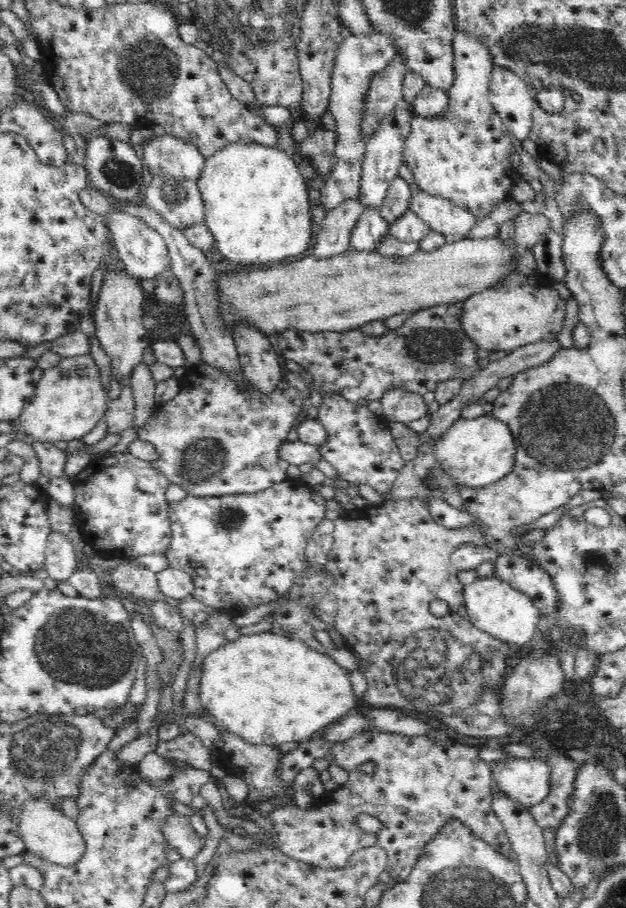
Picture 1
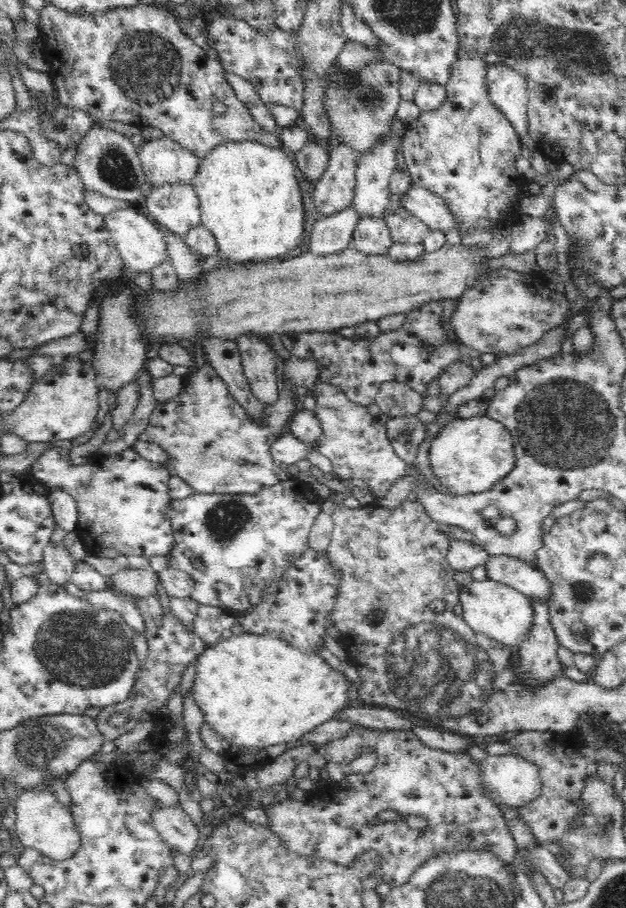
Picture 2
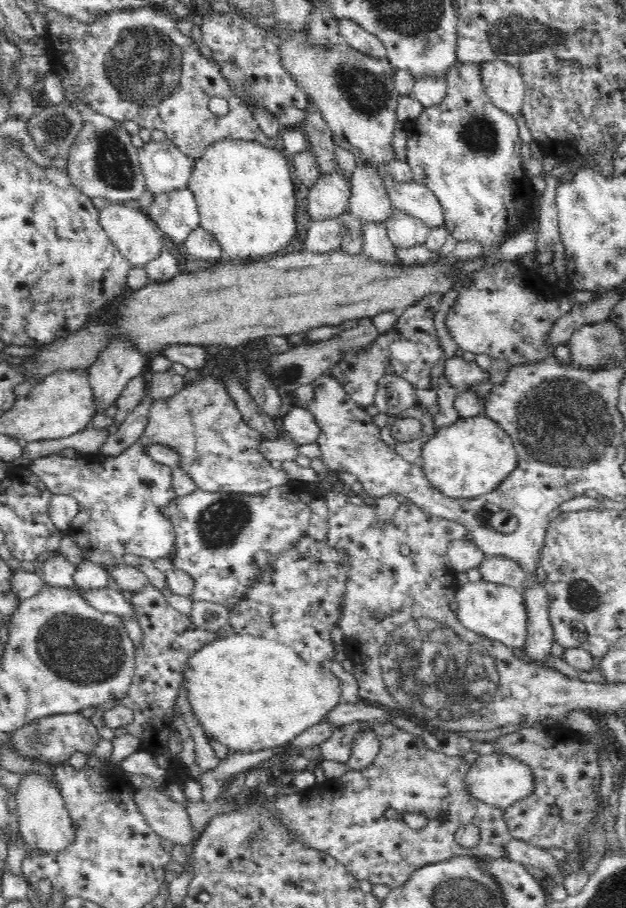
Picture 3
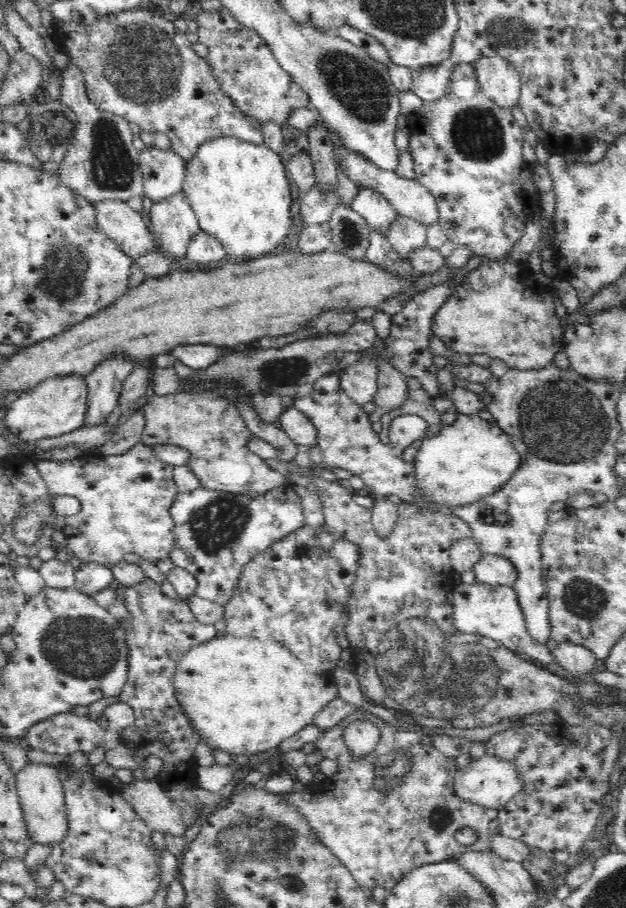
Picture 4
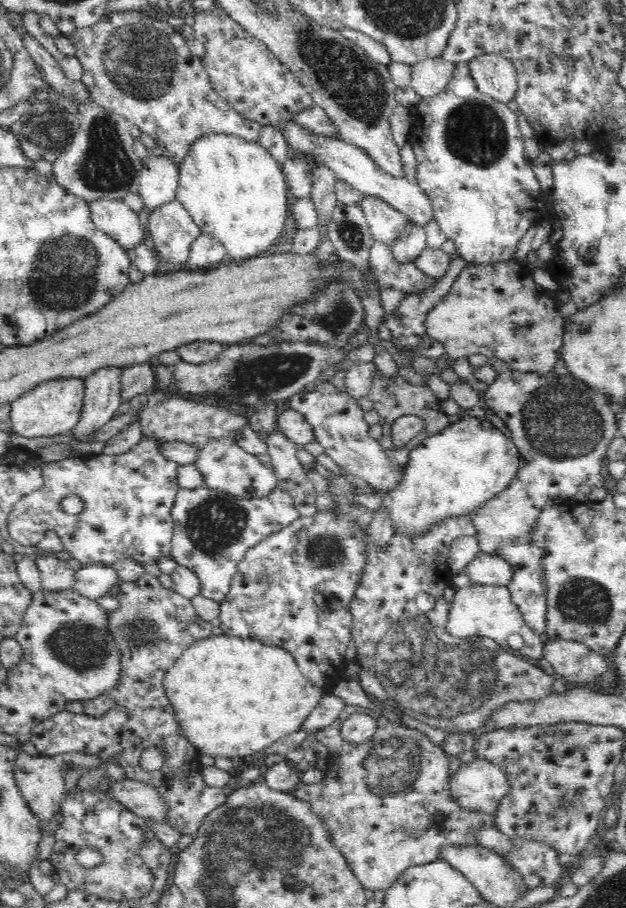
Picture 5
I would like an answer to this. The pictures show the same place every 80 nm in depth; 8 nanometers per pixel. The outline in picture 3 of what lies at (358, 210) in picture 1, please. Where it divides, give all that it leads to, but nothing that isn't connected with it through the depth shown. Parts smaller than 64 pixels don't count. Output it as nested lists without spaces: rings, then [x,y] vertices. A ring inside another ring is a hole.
[[[337,218],[311,222],[306,238],[304,238],[304,251],[312,254],[324,254],[339,248],[342,238],[342,225]]]

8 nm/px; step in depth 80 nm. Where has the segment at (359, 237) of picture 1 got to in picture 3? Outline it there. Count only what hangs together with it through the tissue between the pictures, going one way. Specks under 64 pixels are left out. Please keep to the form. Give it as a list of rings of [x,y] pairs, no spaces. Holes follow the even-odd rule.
[[[363,222],[361,230],[364,238],[364,254],[376,262],[383,262],[388,266],[404,268],[403,260],[396,254],[397,248],[389,240],[385,225],[374,222]]]

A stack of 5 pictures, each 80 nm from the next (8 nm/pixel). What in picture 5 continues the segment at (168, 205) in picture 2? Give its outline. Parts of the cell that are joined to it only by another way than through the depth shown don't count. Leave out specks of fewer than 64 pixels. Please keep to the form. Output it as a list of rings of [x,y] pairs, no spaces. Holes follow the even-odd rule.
[[[178,200],[152,210],[148,216],[148,234],[152,236],[153,250],[156,250],[158,258],[176,266],[186,264],[189,259],[190,250],[193,243],[203,234],[202,230],[191,220],[186,209],[179,204]]]

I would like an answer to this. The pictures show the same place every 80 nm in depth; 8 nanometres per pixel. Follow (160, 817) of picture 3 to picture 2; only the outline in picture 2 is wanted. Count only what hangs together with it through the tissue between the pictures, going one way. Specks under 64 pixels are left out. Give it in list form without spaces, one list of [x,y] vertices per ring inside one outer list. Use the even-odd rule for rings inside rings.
[[[154,799],[151,823],[160,838],[174,851],[193,855],[198,846],[198,827],[179,806],[165,806]]]

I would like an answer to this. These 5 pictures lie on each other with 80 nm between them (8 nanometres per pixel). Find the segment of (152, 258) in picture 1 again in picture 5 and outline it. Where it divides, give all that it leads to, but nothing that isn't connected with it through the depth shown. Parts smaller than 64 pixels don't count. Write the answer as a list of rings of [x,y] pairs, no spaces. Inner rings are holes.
[[[99,198],[87,202],[87,205],[96,229],[114,238],[124,250],[147,242],[138,213],[132,211],[123,200]]]

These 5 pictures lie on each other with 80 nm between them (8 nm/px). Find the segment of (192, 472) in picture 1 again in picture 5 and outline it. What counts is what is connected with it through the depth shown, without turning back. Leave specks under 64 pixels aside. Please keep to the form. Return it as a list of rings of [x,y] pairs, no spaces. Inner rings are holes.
[[[153,389],[149,392],[147,405],[140,413],[139,423],[146,437],[156,437],[164,442],[182,440],[200,445],[200,456],[195,463],[204,475],[206,487],[250,500],[264,498],[277,488],[273,470],[258,460],[256,455],[236,446],[233,432],[248,422],[247,418],[228,406],[205,404],[174,394],[170,390]]]

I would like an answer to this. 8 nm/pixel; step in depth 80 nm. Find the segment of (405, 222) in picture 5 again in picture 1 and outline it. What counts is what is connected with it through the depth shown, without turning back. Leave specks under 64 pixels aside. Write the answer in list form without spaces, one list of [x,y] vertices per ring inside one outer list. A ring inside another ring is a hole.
[[[404,104],[398,106],[397,110],[385,117],[381,128],[374,134],[374,137],[365,144],[366,154],[362,160],[362,174],[359,186],[359,203],[364,209],[380,210],[387,195],[391,180],[399,176],[399,169],[403,165],[406,138],[410,134],[410,122],[412,122],[413,105]]]

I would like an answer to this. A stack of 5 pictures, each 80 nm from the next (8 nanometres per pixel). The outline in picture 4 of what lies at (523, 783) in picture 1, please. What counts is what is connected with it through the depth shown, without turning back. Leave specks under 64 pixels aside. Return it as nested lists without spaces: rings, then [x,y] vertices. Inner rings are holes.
[[[486,754],[458,769],[453,785],[454,792],[460,800],[481,806],[483,809],[498,810],[519,791],[521,780],[515,773],[514,765]]]

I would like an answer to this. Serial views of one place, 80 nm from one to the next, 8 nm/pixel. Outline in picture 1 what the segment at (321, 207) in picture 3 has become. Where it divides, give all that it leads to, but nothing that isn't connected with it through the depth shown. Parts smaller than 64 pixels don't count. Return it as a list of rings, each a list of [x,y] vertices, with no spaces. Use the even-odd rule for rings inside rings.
[[[373,30],[370,36],[348,35],[340,50],[338,50],[334,68],[331,74],[331,98],[329,112],[334,117],[337,127],[337,141],[335,144],[334,166],[320,188],[320,204],[326,210],[334,210],[348,200],[359,197],[360,177],[362,174],[362,160],[366,154],[364,137],[360,135],[360,113],[364,110],[369,78],[382,70],[394,58],[395,46],[393,40],[378,34]]]

